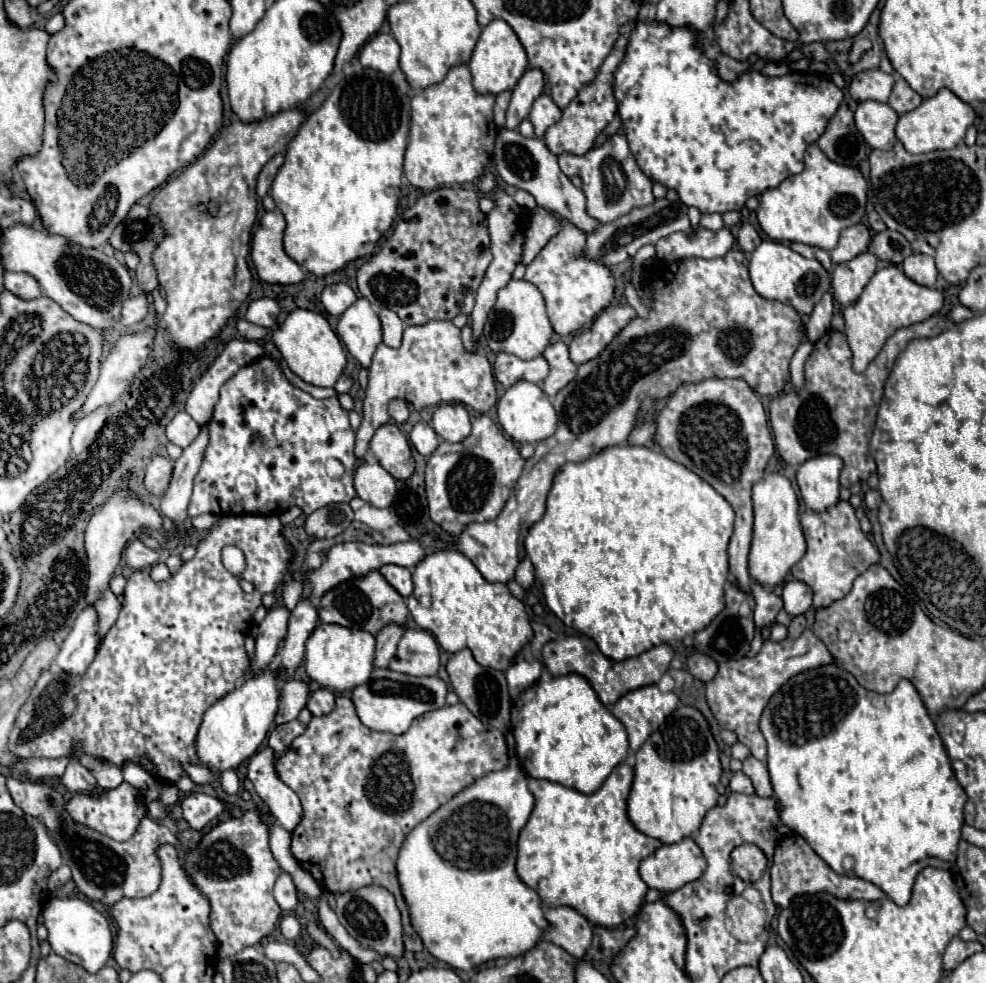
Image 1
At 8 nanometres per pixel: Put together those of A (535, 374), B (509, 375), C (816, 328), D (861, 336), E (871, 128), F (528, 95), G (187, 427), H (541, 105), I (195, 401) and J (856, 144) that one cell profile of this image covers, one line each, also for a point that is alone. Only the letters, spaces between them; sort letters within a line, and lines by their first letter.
A B
C
D
E
F
G
H
I
J

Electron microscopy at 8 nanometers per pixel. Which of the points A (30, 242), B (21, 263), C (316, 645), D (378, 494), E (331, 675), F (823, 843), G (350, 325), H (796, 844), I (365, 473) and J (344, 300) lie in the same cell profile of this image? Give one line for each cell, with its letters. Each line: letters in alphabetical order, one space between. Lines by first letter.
A B
C E
D I
F
G
H
J

